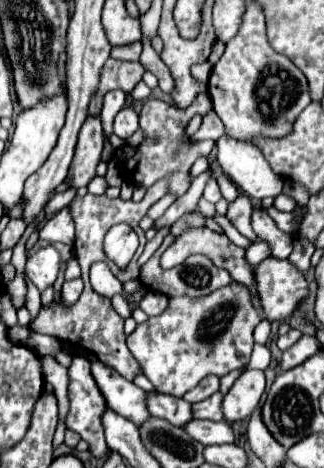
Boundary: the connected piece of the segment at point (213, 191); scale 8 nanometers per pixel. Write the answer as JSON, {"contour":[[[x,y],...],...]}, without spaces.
{"contour":[[[209,176],[209,180],[207,180],[203,196],[205,196],[211,204],[217,204],[217,200],[221,198],[221,192],[219,192],[219,186],[217,186],[217,180],[215,180],[213,176]]]}

